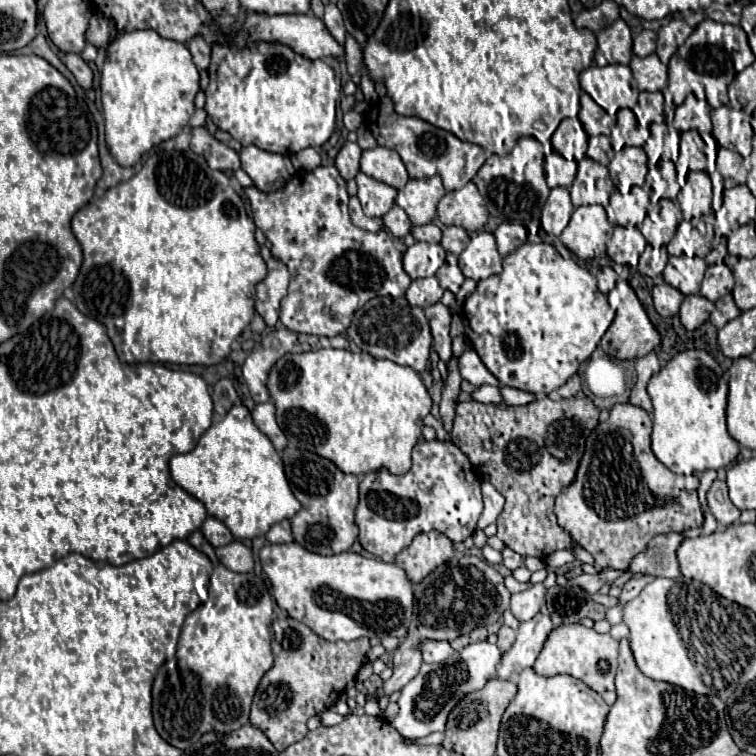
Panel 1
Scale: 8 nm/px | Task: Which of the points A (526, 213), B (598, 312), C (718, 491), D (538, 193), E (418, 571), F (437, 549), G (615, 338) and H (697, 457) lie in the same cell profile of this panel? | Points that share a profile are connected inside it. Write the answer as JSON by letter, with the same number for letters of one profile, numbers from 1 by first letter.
{"A":1,"B":2,"C":3,"D":1,"E":4,"F":4,"G":5,"H":6}

